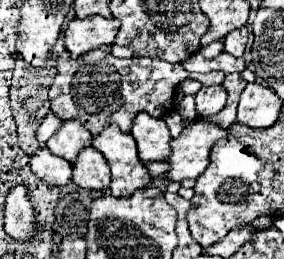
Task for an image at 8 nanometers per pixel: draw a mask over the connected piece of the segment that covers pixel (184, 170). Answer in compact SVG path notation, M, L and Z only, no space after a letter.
M195 121L183 129L183 133L171 141L169 165L171 171L167 177L171 181L195 179L209 165L209 151L215 141L229 137L229 129L213 121Z

